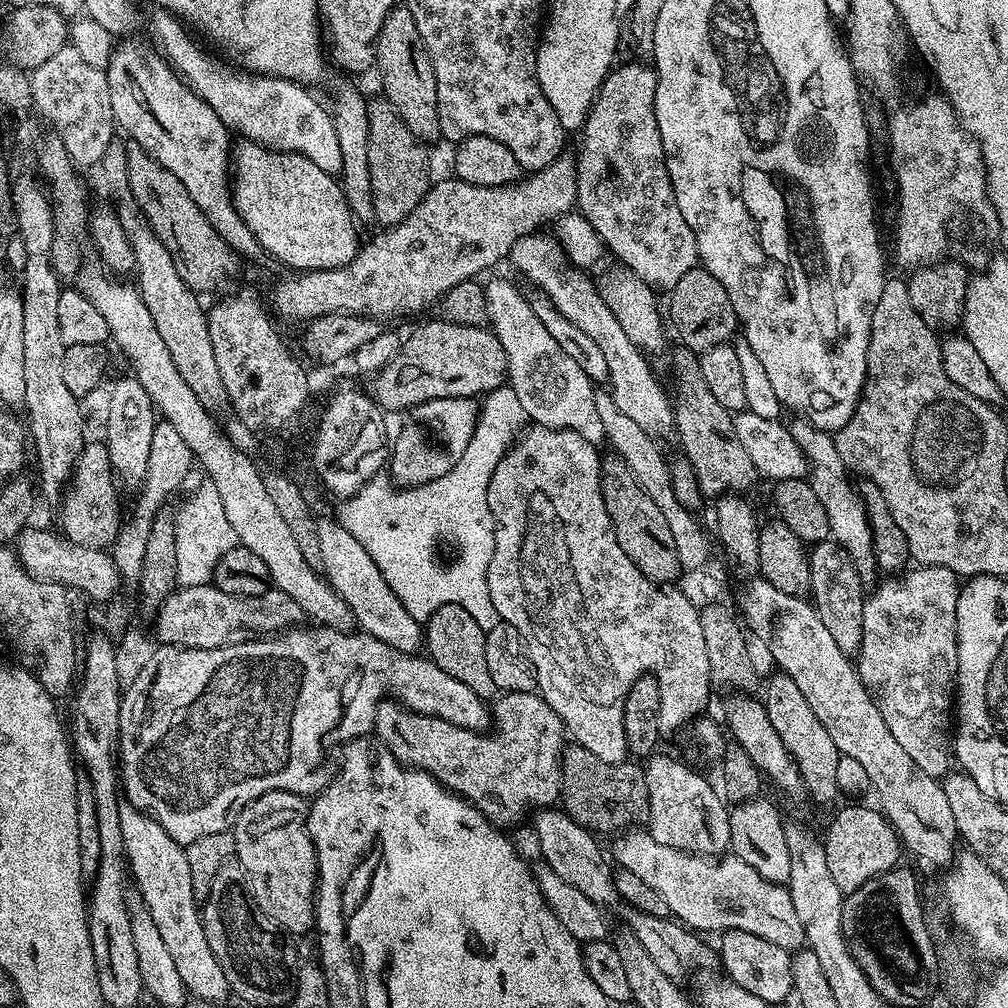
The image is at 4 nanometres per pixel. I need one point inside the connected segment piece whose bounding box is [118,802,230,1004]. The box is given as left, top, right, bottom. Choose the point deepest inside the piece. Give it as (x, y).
(159, 865)

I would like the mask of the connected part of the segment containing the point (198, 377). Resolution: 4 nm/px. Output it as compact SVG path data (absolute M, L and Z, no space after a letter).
M113 142L102 154L98 171L104 179L105 186L112 191L112 200L116 203L115 214L135 256L135 287L140 290L142 302L146 302L146 310L150 310L150 318L154 318L154 326L158 326L158 334L162 334L162 342L165 343L178 374L185 379L190 390L198 398L199 404L211 412L219 412L218 410L224 408L226 410L229 407L228 395L214 359L205 305L200 305L201 297L184 283L180 269L174 266L174 260L170 258L170 252L166 250L166 246L162 246L158 234L154 234L138 202L134 202L134 194L130 190L126 174L127 153L127 147L123 143L120 145L119 142Z

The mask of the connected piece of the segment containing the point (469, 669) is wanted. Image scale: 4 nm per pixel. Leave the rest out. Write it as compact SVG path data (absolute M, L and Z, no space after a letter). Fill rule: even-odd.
M447 604L434 610L434 614L422 628L422 640L426 645L426 652L427 648L429 652L427 655L432 663L438 666L438 670L446 670L446 674L450 674L450 678L458 678L458 682L470 686L470 690L474 690L474 694L478 694L488 702L497 695L498 689L494 678L490 678L490 669L486 667L486 638L484 634L482 626L478 626L478 622L474 622L474 618L470 618L470 614L466 614L466 610L462 610L462 606L454 606L453 604Z

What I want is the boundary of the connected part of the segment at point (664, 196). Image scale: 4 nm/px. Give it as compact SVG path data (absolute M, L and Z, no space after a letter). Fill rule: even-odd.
M624 64L613 67L608 73L596 100L592 103L592 109L588 112L588 117L584 119L582 135L584 141L580 144L580 156L576 160L576 173L578 174L578 194L576 195L576 208L581 216L584 216L590 226L594 226L600 243L605 249L609 248L617 256L619 263L623 267L629 268L642 282L646 282L653 290L670 290L678 286L678 282L691 268L697 267L700 255L696 245L696 235L690 226L686 226L686 218L682 218L682 210L678 210L678 198L674 198L674 186L670 182L670 174L666 170L664 161L664 147L662 146L662 134L658 134L658 122L656 121L656 111L654 110L654 98L656 97L656 69L644 64Z

